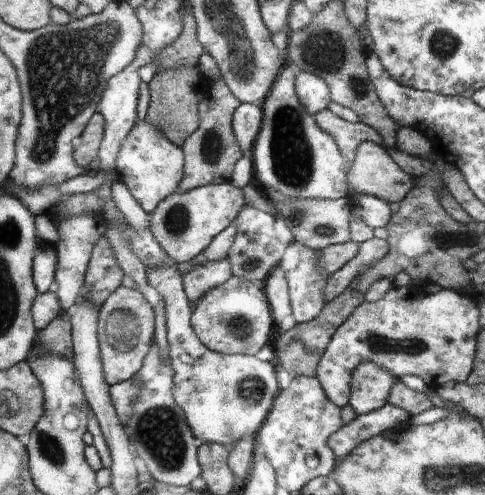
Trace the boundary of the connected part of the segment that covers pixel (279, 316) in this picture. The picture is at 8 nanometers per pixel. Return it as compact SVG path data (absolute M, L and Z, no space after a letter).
M279 266L271 272L265 281L264 292L270 306L274 324L291 315L292 310L285 272Z

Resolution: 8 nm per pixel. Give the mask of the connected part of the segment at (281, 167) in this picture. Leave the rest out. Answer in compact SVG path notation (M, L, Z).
M287 62L262 104L260 131L249 155L264 188L278 192L284 200L345 197L349 192L345 159L332 136L318 126L314 115L300 103L295 92L295 74Z

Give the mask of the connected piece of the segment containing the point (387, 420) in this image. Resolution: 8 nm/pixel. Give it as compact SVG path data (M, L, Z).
M386 403L385 406L382 406L380 409L370 412L369 414L357 415L350 424L344 425L340 431L337 431L328 440L327 444L336 458L336 464L338 464L338 460L342 461L344 458L347 458L360 444L363 444L376 436L383 435L386 431L393 429L400 430L400 428L404 428L410 420L411 417L404 412L404 410Z

